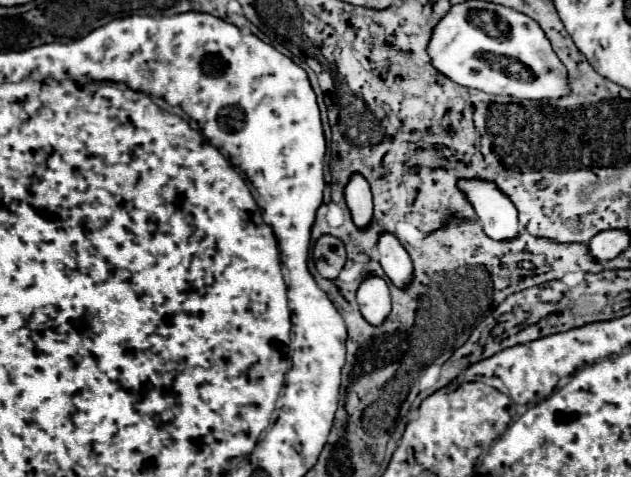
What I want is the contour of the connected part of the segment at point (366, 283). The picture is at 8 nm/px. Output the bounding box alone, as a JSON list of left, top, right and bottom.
[357,275,391,325]

